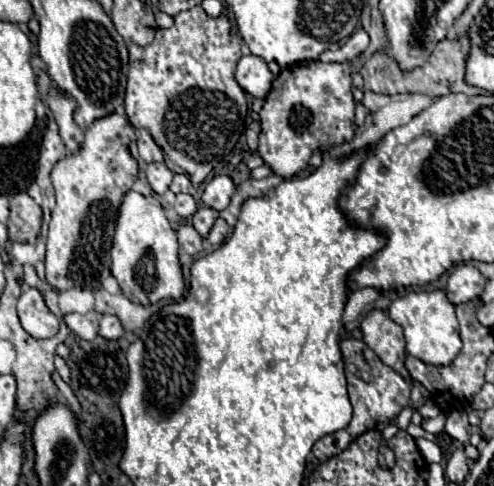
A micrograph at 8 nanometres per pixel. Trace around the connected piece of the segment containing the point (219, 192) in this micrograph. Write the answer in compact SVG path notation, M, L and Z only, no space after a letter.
M214 176L202 192L202 204L220 212L230 204L232 192L234 192L234 182L230 176Z

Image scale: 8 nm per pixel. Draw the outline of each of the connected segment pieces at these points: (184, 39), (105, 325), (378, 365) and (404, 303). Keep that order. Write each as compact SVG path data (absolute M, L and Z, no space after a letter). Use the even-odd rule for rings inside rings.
M198 6L174 16L172 28L158 28L152 44L146 48L138 48L138 44L130 46L130 72L124 100L128 120L134 128L146 128L154 136L154 142L164 150L166 160L176 164L194 186L200 186L214 166L230 154L246 128L246 94L234 80L234 70L242 56L240 44L242 40L232 34L226 16L212 18Z
M102 316L98 328L100 328L98 334L108 340L118 340L124 334L124 328L116 316Z
M354 338L340 340L340 352L342 352L342 360L344 360L344 374L346 374L346 382L348 382L348 398L352 402L354 416L344 430L332 432L332 434L320 438L314 444L312 452L318 460L330 460L332 456L340 454L360 434L364 434L370 428L392 422L402 412L402 408L410 404L412 384L406 378L402 378L398 372L394 372L390 366L382 364L382 360L362 340L354 340ZM352 368L354 368L354 374L352 374Z
M442 290L410 292L410 294L398 298L390 304L388 316L404 328L408 354L426 362L426 364L448 366L462 350L462 342L458 336L458 320L454 314L454 304L448 302L448 298Z

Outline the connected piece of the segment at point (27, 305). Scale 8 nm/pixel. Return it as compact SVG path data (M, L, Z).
M30 286L22 288L22 296L18 300L18 318L22 328L38 340L56 336L60 328L60 320L46 308L40 290Z

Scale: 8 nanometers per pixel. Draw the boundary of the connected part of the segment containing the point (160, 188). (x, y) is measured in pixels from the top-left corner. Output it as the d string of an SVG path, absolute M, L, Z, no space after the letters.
M154 162L154 164L148 164L148 168L146 168L146 178L156 194L164 194L168 190L172 176L174 174L166 168L166 164Z

